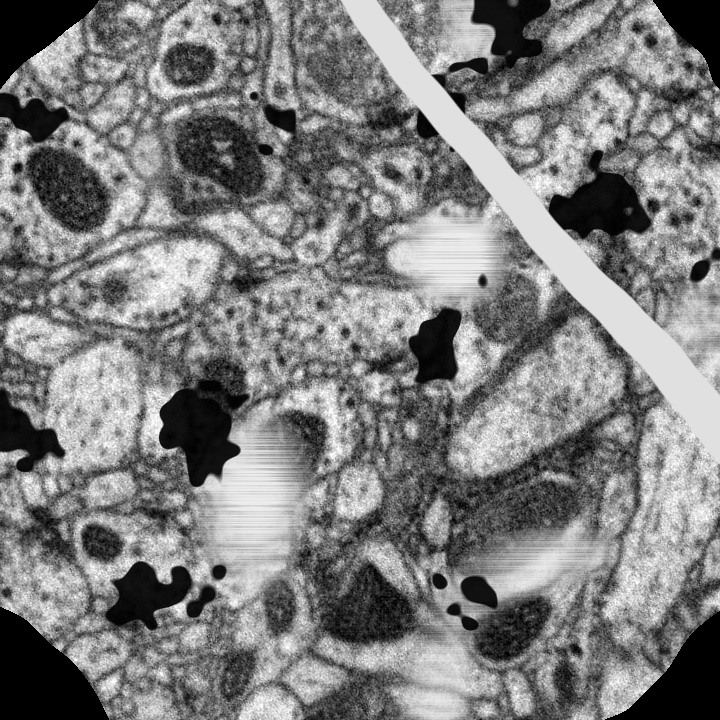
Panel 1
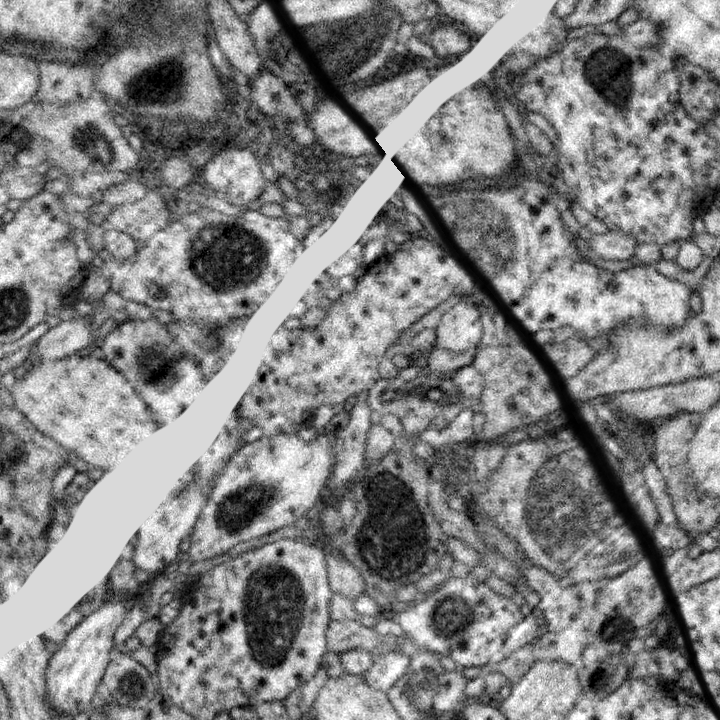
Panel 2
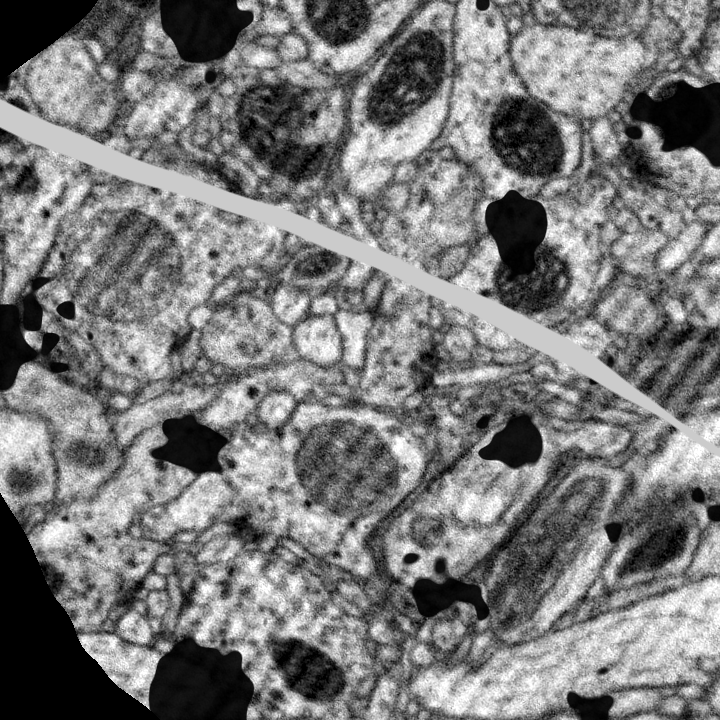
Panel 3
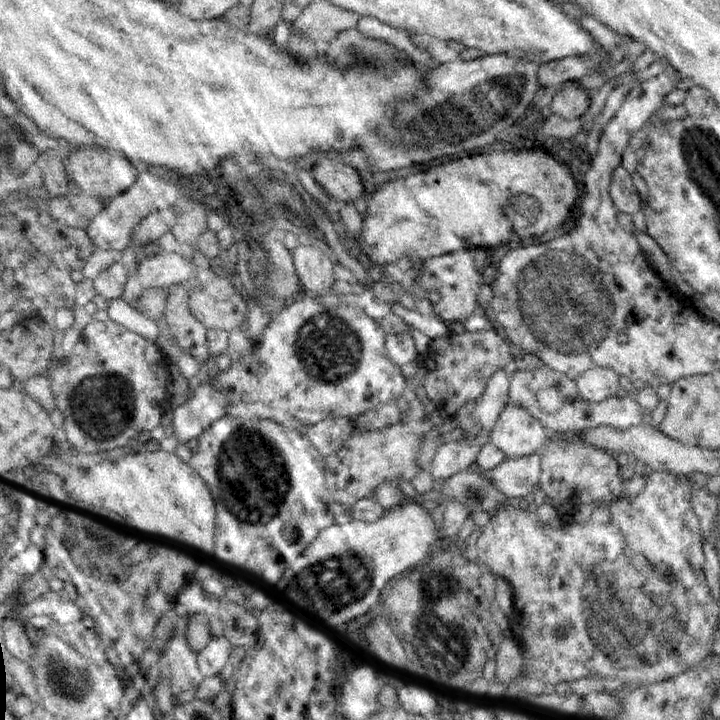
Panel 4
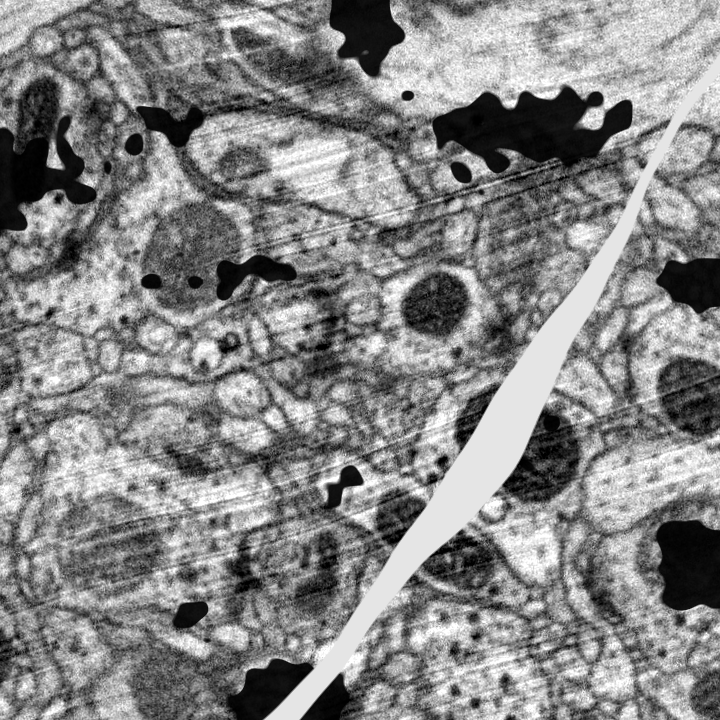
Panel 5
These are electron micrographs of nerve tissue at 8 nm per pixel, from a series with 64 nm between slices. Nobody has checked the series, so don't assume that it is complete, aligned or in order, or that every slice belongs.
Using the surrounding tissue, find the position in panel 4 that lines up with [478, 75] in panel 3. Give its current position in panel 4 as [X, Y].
[258, 556]

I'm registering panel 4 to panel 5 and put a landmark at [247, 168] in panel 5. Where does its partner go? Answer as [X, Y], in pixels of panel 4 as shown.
[513, 211]

